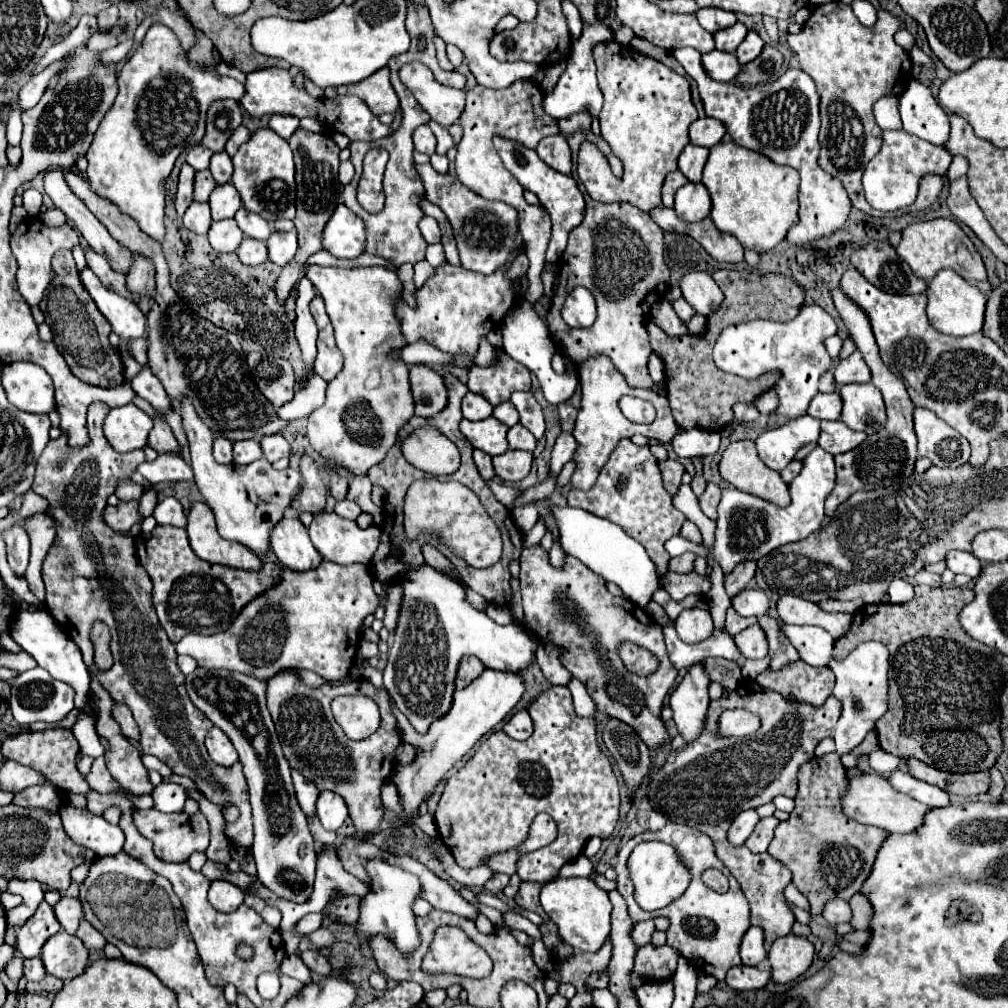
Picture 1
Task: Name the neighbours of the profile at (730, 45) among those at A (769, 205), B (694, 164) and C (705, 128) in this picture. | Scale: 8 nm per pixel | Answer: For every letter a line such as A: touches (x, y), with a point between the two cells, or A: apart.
A: apart
B: apart
C: apart

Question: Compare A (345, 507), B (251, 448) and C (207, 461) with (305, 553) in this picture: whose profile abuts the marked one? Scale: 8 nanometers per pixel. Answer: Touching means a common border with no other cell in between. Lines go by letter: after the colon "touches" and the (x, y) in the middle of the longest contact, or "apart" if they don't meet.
A: apart
B: apart
C: touches (272, 530)

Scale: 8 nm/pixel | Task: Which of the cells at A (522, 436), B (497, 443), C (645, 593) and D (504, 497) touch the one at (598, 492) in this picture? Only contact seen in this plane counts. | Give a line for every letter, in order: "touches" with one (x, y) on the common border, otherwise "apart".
A: apart
B: apart
C: touches (625, 532)
D: apart

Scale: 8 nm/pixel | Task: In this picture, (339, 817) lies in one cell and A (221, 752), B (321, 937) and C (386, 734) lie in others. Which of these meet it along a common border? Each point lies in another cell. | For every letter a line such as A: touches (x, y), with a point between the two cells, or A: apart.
A: apart
B: apart
C: touches (341, 798)

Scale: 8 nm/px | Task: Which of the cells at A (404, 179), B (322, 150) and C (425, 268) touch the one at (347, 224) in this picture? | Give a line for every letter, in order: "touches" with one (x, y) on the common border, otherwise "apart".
A: touches (363, 222)
B: touches (325, 226)
C: apart

